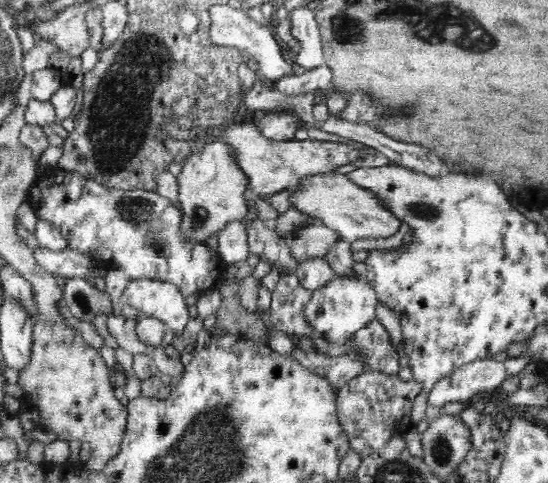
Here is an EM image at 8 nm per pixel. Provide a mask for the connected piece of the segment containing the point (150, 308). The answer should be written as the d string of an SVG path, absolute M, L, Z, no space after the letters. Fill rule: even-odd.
M132 280L122 292L121 304L139 311L142 317L162 321L176 334L182 334L188 307L174 284L158 280Z

